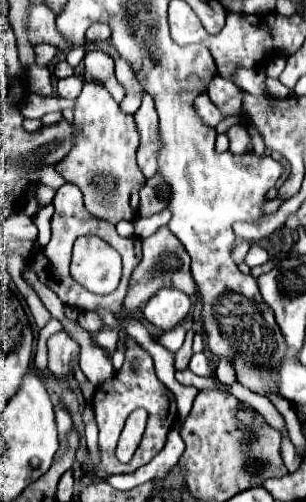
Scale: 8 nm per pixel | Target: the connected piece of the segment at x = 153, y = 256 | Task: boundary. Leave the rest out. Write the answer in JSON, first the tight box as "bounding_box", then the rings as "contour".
{"bounding_box":[120,226,196,314],"contour":[[[166,226],[158,228],[152,236],[142,240],[142,250],[144,250],[144,258],[136,266],[136,270],[130,278],[128,294],[126,294],[126,300],[124,300],[124,310],[120,314],[134,314],[136,308],[144,308],[144,304],[148,302],[152,292],[156,292],[158,288],[164,288],[164,286],[178,288],[186,294],[196,292],[196,284],[194,284],[192,272],[190,272],[190,256],[184,250],[184,246],[180,244],[180,240]]]}

